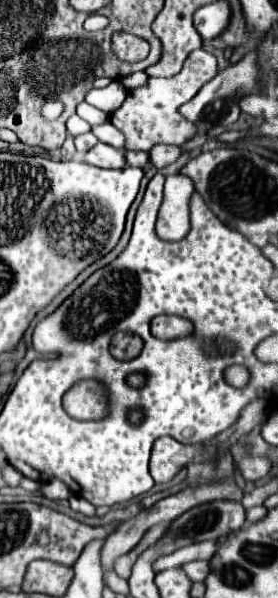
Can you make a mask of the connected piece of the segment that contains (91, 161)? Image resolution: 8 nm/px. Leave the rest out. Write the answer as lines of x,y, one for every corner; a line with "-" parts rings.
96,143
90,151
82,155
82,161
94,167
108,167
108,169
120,169
124,167
124,157
120,149
114,149
106,143

